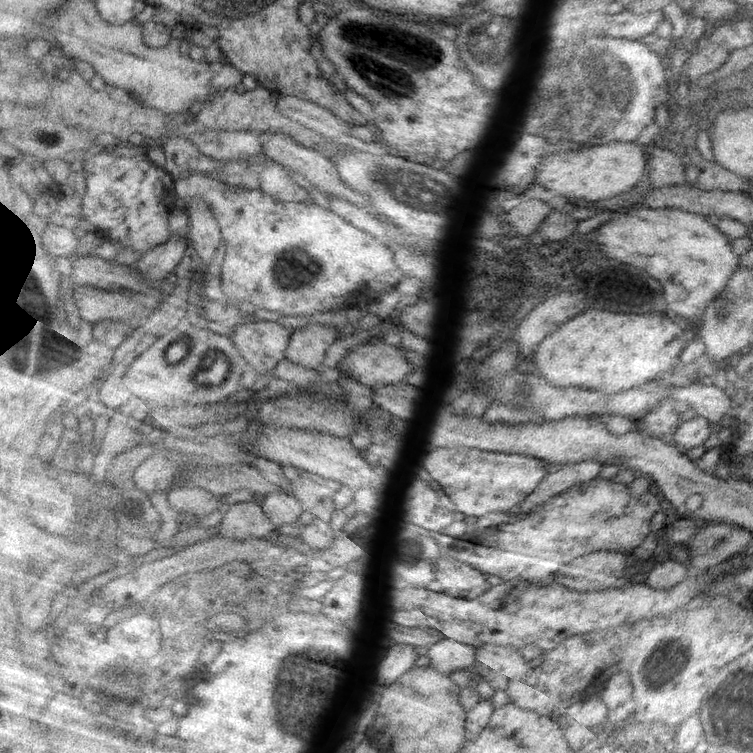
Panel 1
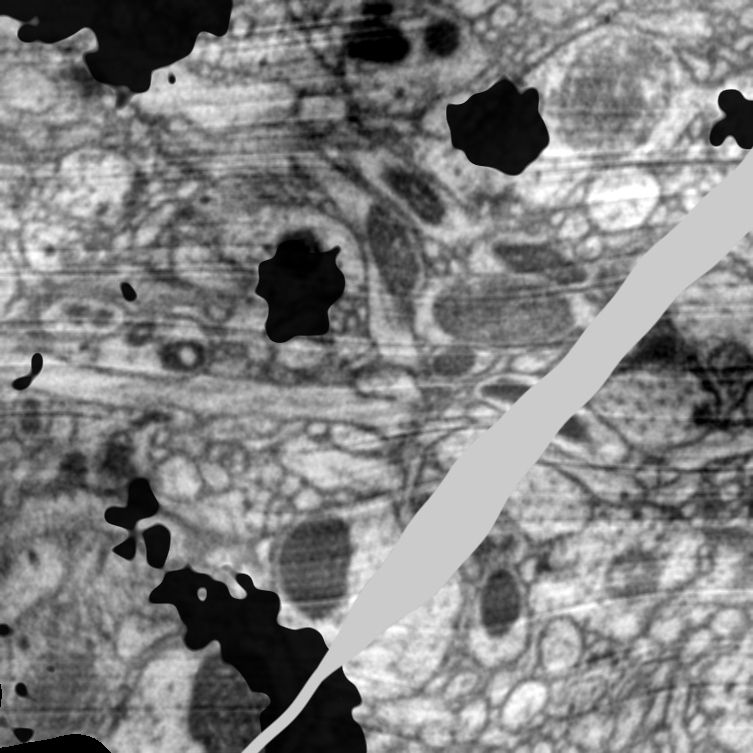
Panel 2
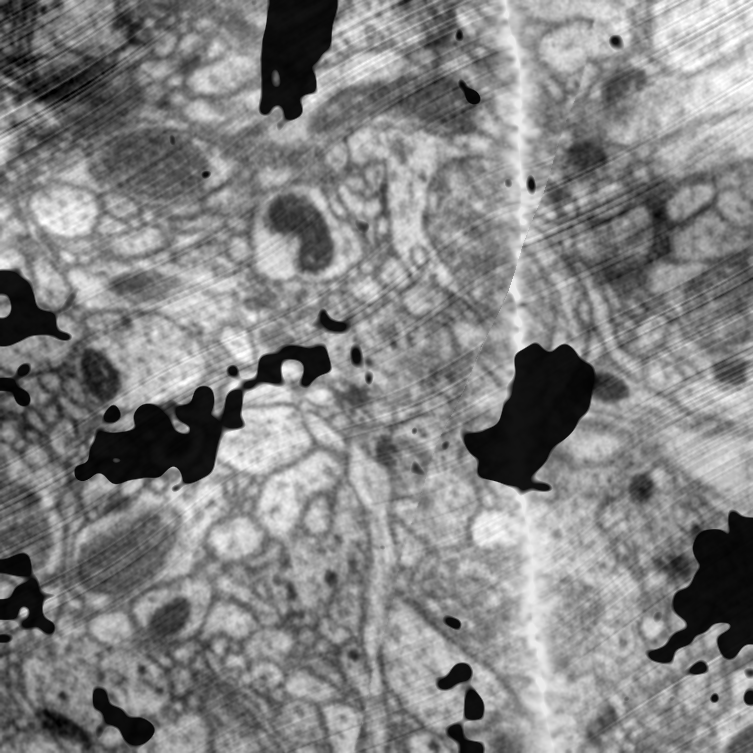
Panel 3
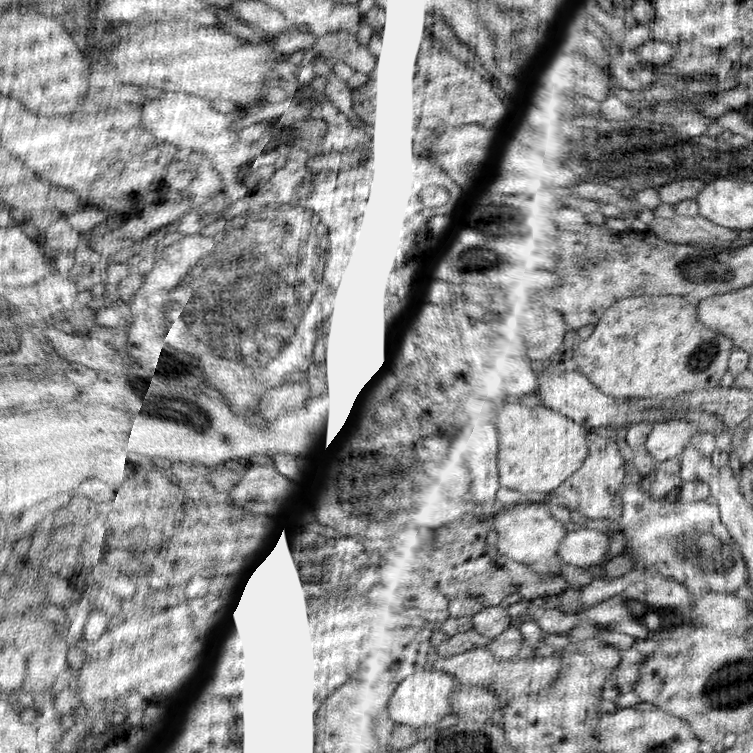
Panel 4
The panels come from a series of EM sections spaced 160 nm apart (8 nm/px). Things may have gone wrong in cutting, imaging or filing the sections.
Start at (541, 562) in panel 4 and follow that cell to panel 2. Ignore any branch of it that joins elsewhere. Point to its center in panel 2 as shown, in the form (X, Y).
(330, 470)

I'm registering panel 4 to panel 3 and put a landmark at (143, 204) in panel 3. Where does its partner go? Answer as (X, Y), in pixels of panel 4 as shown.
(636, 188)

